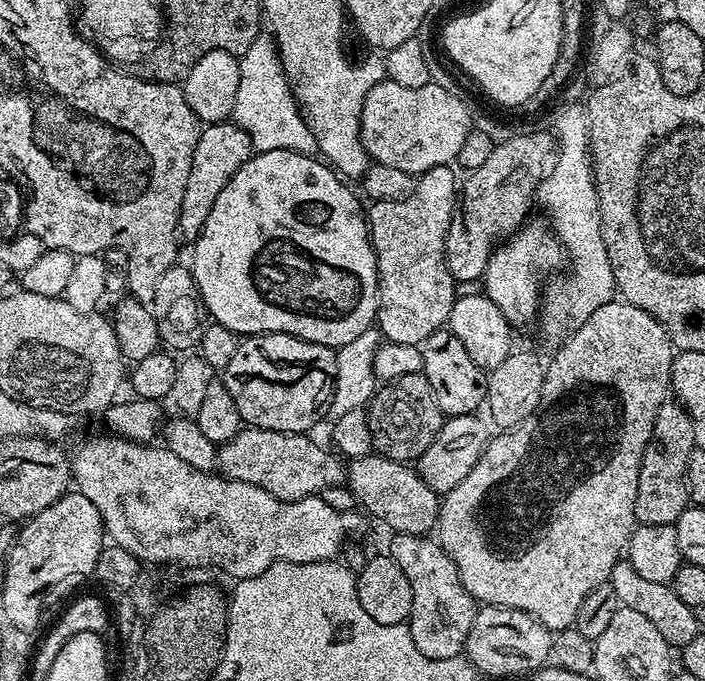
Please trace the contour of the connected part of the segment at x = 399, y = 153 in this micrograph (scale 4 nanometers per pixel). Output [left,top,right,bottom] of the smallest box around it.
[360,78,473,174]

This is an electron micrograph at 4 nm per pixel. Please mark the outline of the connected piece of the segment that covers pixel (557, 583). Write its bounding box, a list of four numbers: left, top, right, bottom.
[438,298,674,633]

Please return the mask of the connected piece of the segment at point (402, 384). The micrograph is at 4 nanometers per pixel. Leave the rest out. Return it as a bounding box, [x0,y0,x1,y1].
[366,371,446,462]

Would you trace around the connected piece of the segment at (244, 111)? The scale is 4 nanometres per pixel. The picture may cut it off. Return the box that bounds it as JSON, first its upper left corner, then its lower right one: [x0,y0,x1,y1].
[231,34,318,156]

